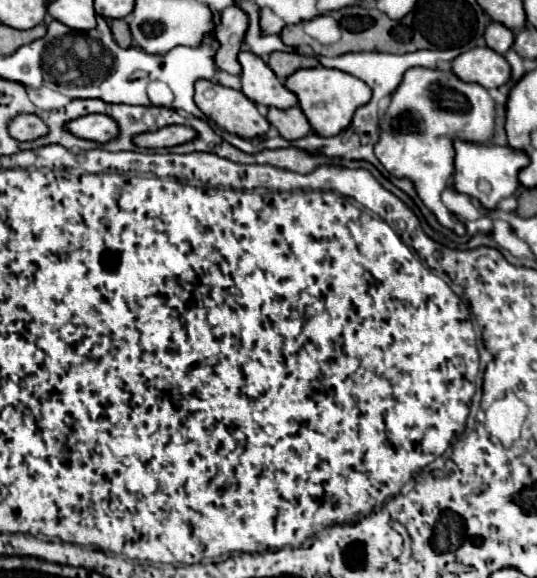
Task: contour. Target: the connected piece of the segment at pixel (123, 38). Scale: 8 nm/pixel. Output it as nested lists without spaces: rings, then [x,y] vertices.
[[[112,19],[110,29],[112,29],[112,35],[114,35],[114,39],[120,47],[130,47],[132,45],[132,35],[130,35],[128,23],[124,19]]]

